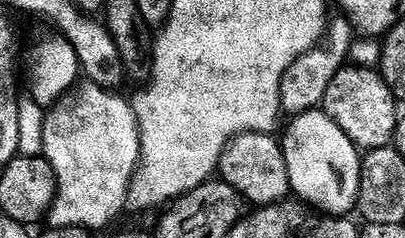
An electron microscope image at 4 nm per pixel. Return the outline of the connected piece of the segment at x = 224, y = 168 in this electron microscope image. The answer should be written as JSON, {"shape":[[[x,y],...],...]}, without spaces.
{"shape":[[[247,133],[236,136],[221,154],[218,173],[220,174],[222,181],[231,184],[241,197],[248,203],[249,201],[253,202],[252,205],[257,208],[273,206],[277,202],[284,202],[291,194],[290,180],[282,143],[274,135]]]}

